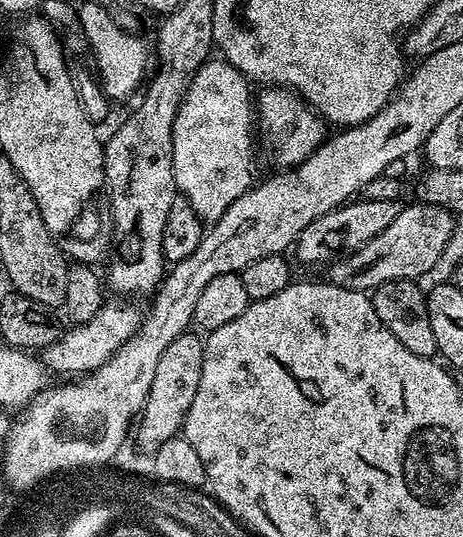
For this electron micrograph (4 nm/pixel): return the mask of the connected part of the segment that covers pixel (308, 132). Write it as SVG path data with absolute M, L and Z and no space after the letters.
M266 86L261 96L255 99L255 123L259 128L259 135L265 138L273 159L281 169L298 167L307 157L315 153L320 143L327 138L326 120L322 119L296 91L288 87Z

